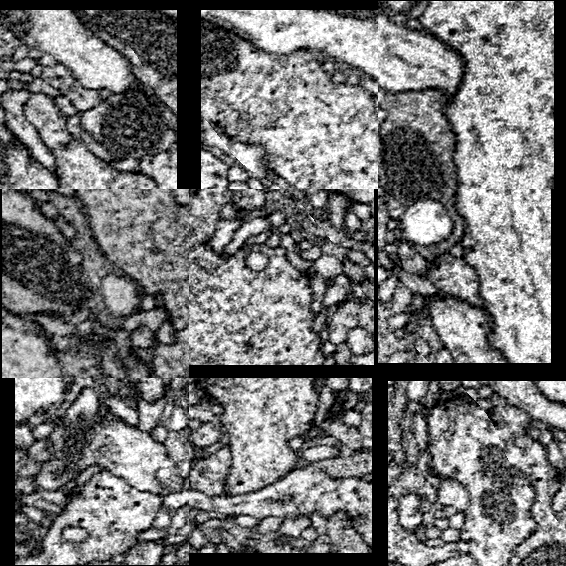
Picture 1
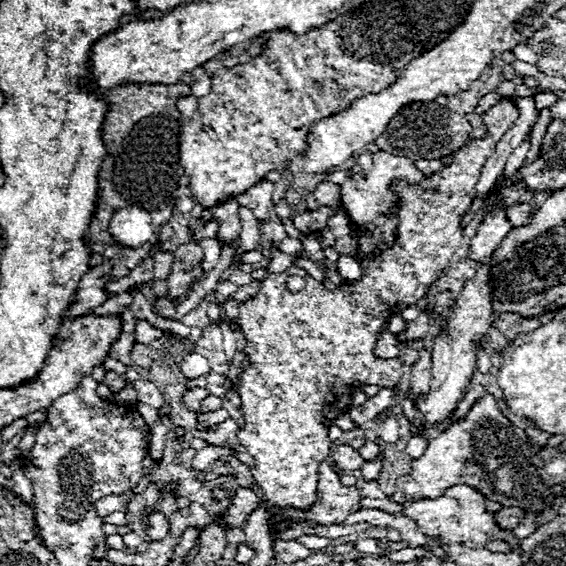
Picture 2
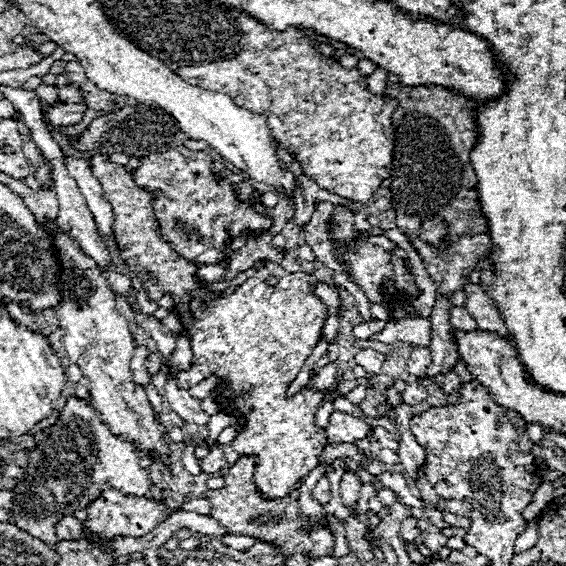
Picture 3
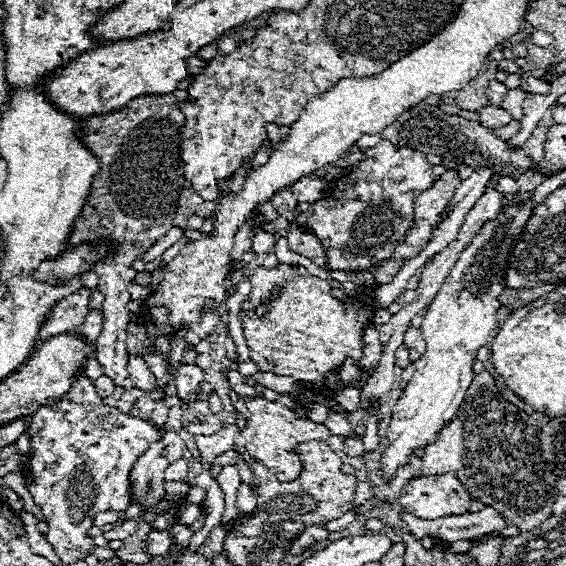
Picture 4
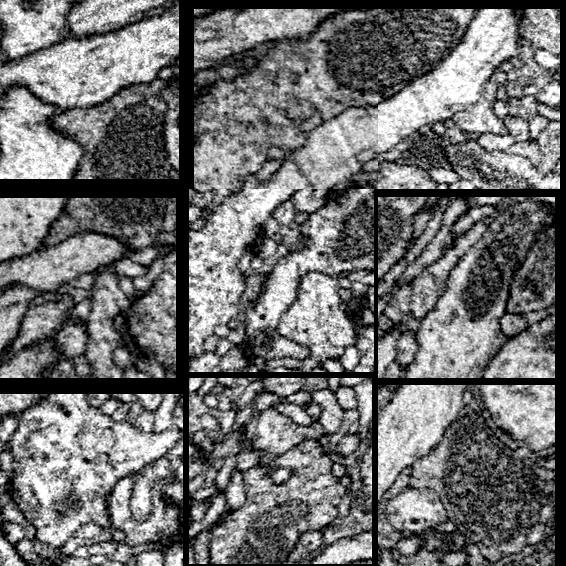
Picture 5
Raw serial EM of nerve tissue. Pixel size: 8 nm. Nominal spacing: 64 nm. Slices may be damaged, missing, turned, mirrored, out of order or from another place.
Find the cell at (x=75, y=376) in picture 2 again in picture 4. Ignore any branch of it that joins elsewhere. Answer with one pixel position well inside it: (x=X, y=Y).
(x=46, y=377)

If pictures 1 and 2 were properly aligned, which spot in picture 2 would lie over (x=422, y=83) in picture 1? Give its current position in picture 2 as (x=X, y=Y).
(x=139, y=73)

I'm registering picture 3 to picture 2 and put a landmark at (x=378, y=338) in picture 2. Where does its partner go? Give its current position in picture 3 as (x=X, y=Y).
(x=184, y=342)

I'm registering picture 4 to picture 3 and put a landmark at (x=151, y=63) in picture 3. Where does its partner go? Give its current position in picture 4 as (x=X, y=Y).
(x=415, y=55)

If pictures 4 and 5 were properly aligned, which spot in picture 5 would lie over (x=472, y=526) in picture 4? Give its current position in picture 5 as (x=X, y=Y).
(x=452, y=543)

